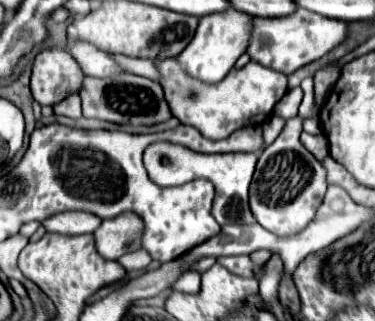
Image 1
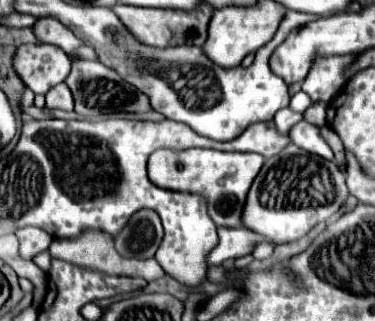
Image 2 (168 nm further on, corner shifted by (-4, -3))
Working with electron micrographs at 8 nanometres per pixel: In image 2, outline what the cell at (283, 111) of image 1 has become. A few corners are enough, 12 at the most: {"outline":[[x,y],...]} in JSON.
{"outline":[[304,91],[290,99],[290,109],[304,113],[312,101]]}

